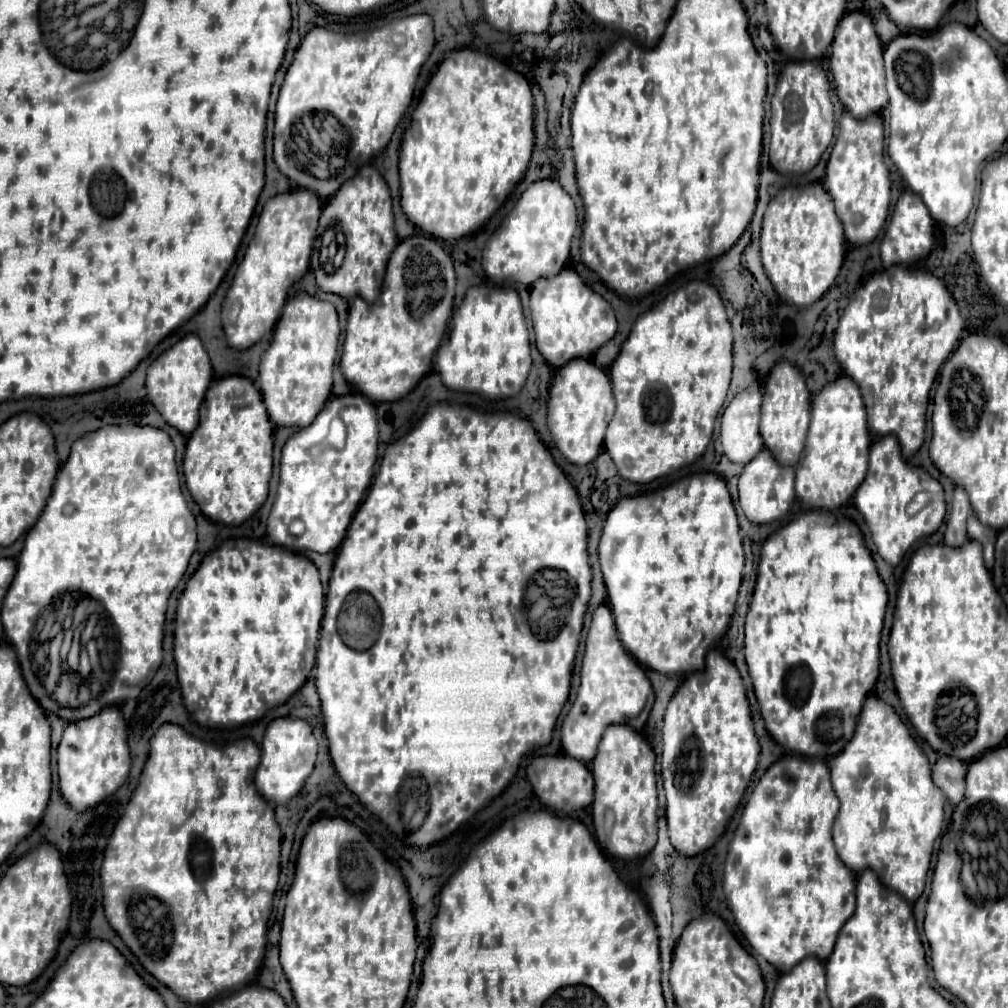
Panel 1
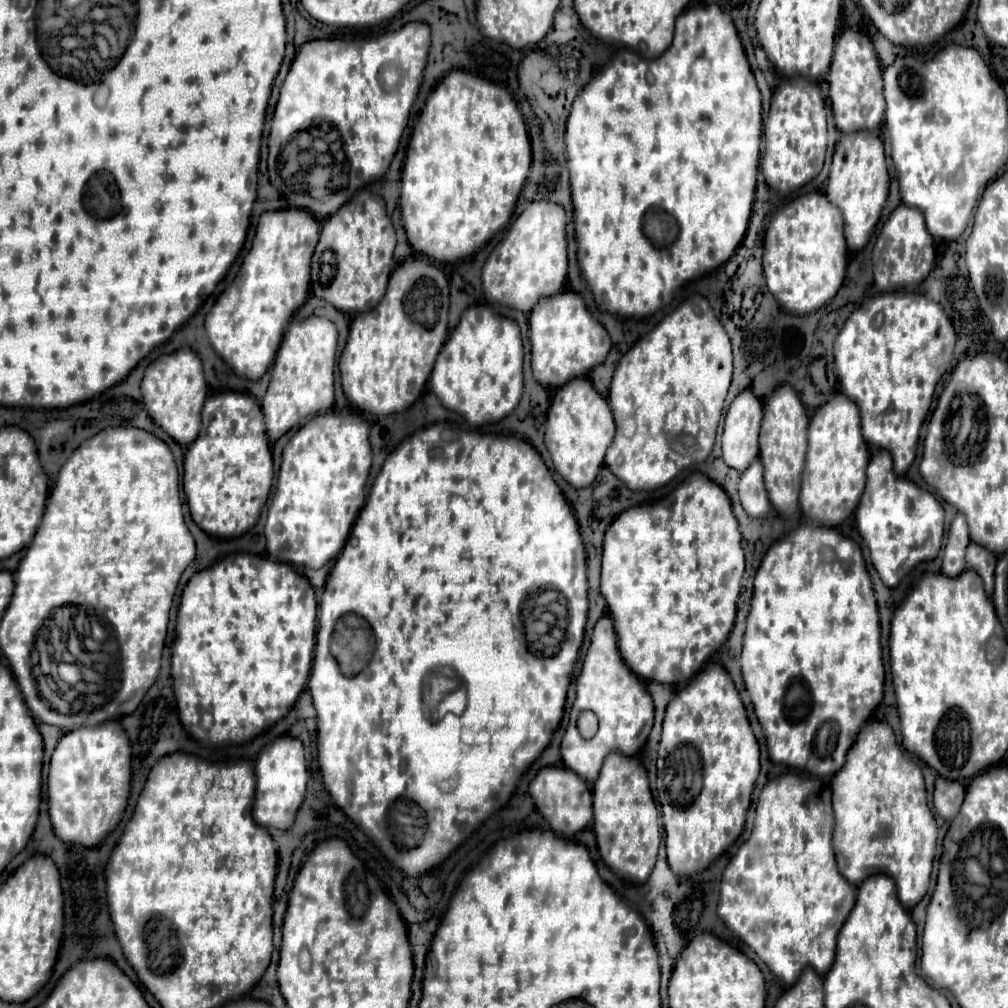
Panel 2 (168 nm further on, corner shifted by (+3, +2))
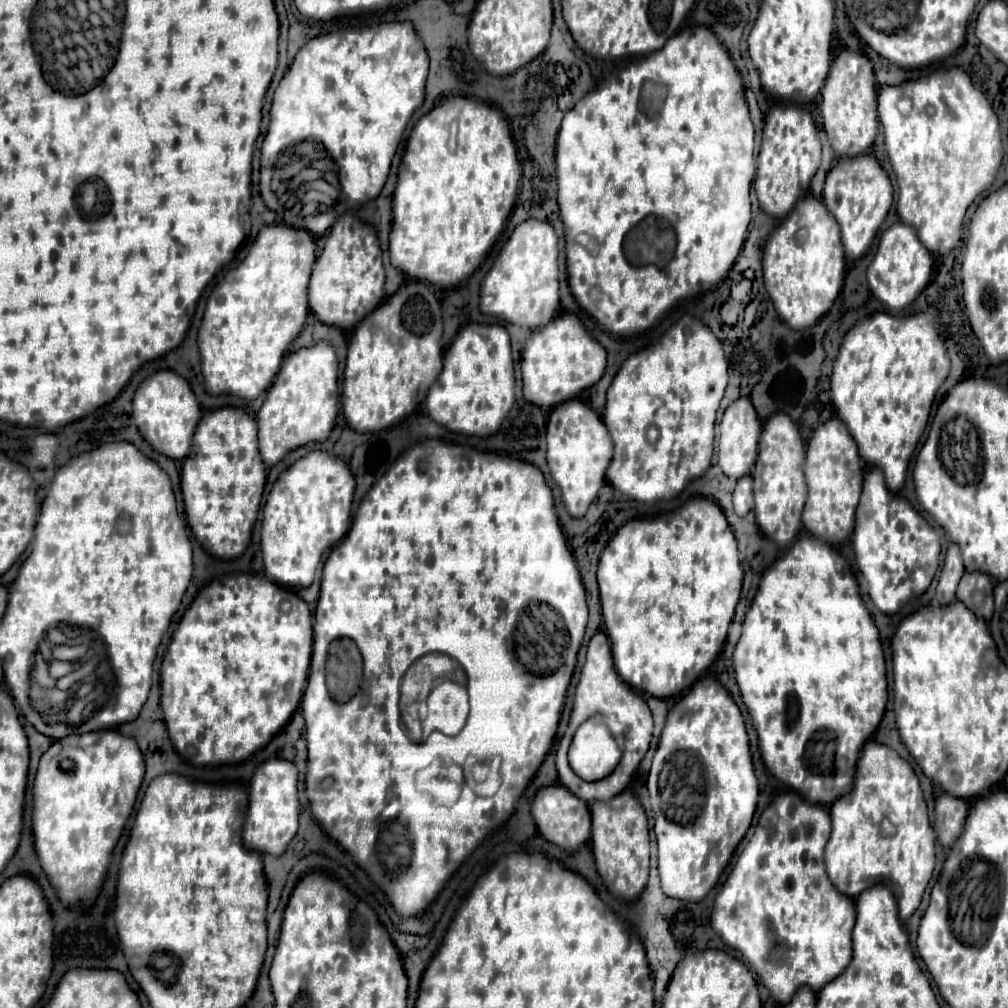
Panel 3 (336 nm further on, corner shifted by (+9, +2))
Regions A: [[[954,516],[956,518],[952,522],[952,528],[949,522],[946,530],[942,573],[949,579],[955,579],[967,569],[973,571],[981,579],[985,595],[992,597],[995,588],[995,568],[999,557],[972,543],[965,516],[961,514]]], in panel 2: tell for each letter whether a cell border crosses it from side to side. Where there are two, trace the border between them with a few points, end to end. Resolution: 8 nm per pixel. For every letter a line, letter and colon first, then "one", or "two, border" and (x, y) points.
A: two, border (970, 540), (964, 553), (964, 563), (967, 568)

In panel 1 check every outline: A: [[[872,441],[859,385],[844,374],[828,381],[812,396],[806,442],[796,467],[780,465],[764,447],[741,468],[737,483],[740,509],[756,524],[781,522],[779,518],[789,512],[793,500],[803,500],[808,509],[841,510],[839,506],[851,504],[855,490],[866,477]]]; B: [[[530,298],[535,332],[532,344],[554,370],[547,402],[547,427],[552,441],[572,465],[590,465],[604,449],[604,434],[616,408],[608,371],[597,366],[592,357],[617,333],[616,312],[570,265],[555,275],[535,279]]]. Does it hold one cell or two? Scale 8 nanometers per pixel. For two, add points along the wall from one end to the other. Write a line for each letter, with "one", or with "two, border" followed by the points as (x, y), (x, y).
A: two, border (794, 467), (793, 484), (797, 499)
B: two, border (591, 359), (589, 357), (573, 357), (554, 370)

